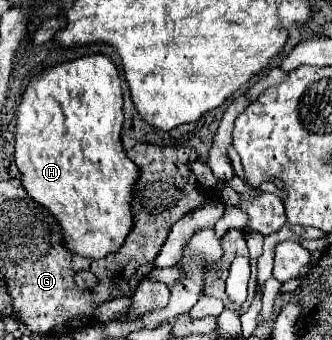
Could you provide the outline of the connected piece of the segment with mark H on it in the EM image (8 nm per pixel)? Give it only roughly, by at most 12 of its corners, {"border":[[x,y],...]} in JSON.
{"border":[[116,64],[32,76],[16,120],[22,186],[68,250],[116,252],[138,176]]}

